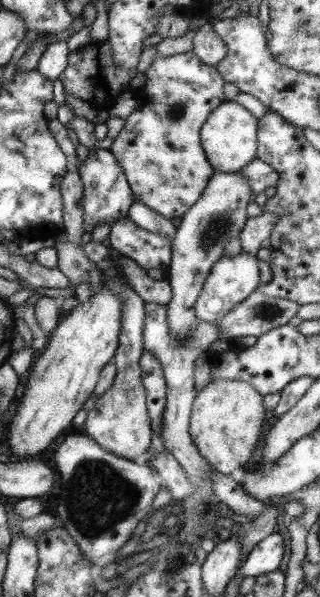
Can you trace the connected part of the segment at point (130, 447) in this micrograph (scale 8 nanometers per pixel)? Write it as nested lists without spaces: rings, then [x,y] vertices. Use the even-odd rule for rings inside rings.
[[[90,240],[85,243],[82,251],[85,253],[85,257],[105,275],[106,278],[102,282],[105,284],[105,288],[109,288],[111,292],[117,292],[117,296],[121,300],[121,313],[119,313],[121,314],[121,329],[117,335],[118,345],[112,360],[116,368],[115,377],[111,387],[108,387],[107,391],[94,399],[87,409],[83,429],[85,429],[87,436],[97,442],[103,450],[134,461],[135,457],[150,450],[149,439],[151,439],[152,433],[151,421],[147,415],[145,403],[145,390],[141,384],[141,370],[139,370],[139,359],[143,350],[142,329],[143,318],[145,318],[145,311],[143,311],[145,303],[119,274],[111,249],[99,242]]]

